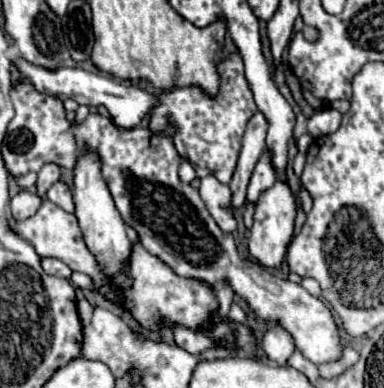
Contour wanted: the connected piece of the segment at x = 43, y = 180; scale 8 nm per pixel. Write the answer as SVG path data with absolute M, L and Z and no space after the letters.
M44 164L42 170L38 172L38 182L36 182L38 196L44 198L46 188L48 188L50 184L54 184L56 180L60 180L60 166L58 166L58 164Z

